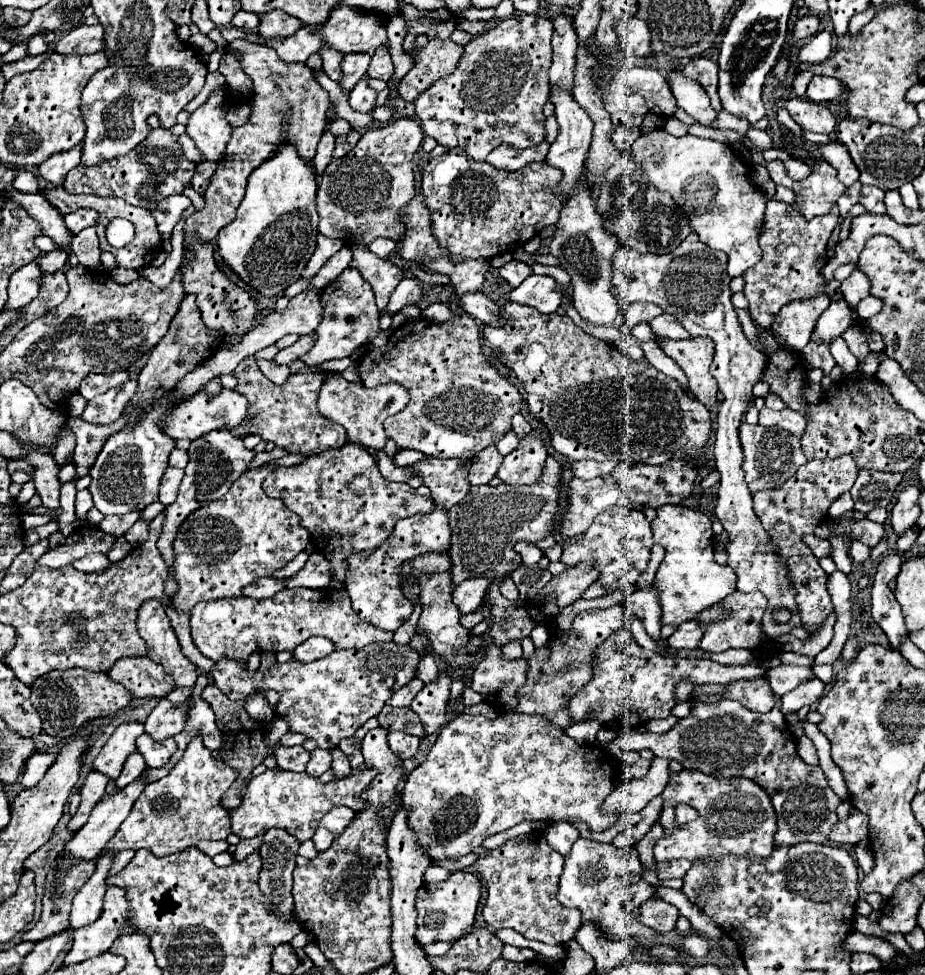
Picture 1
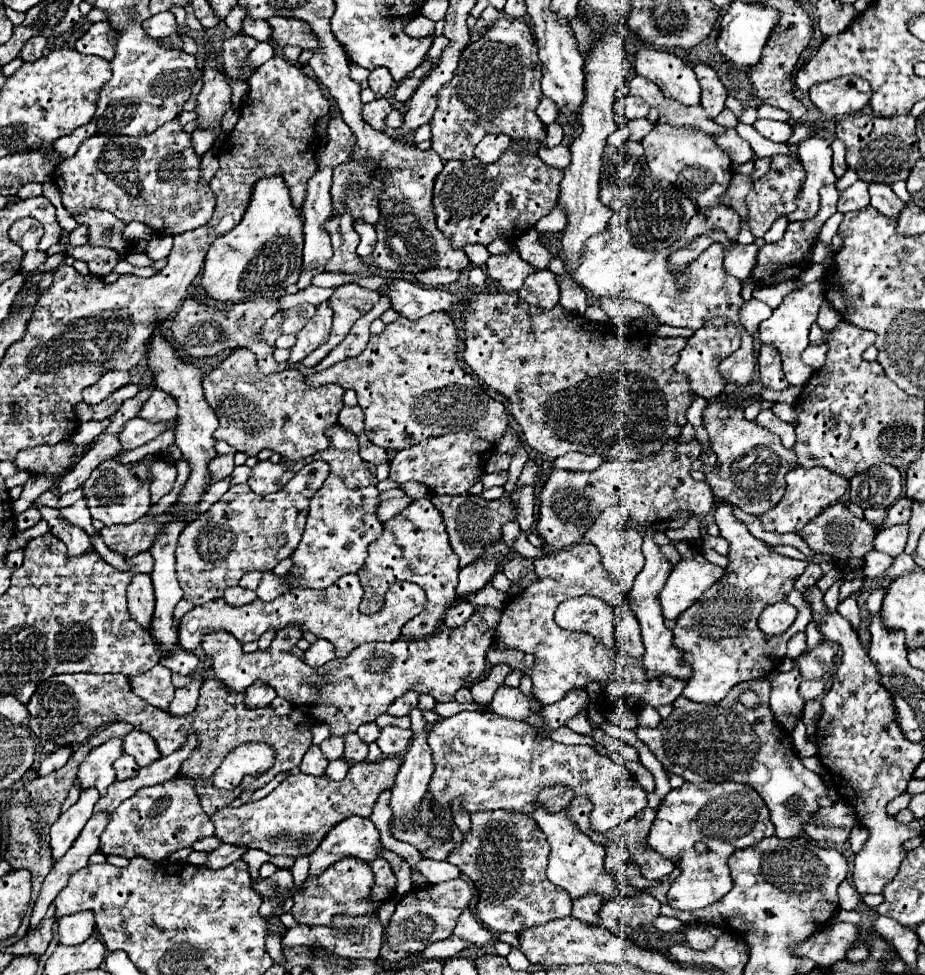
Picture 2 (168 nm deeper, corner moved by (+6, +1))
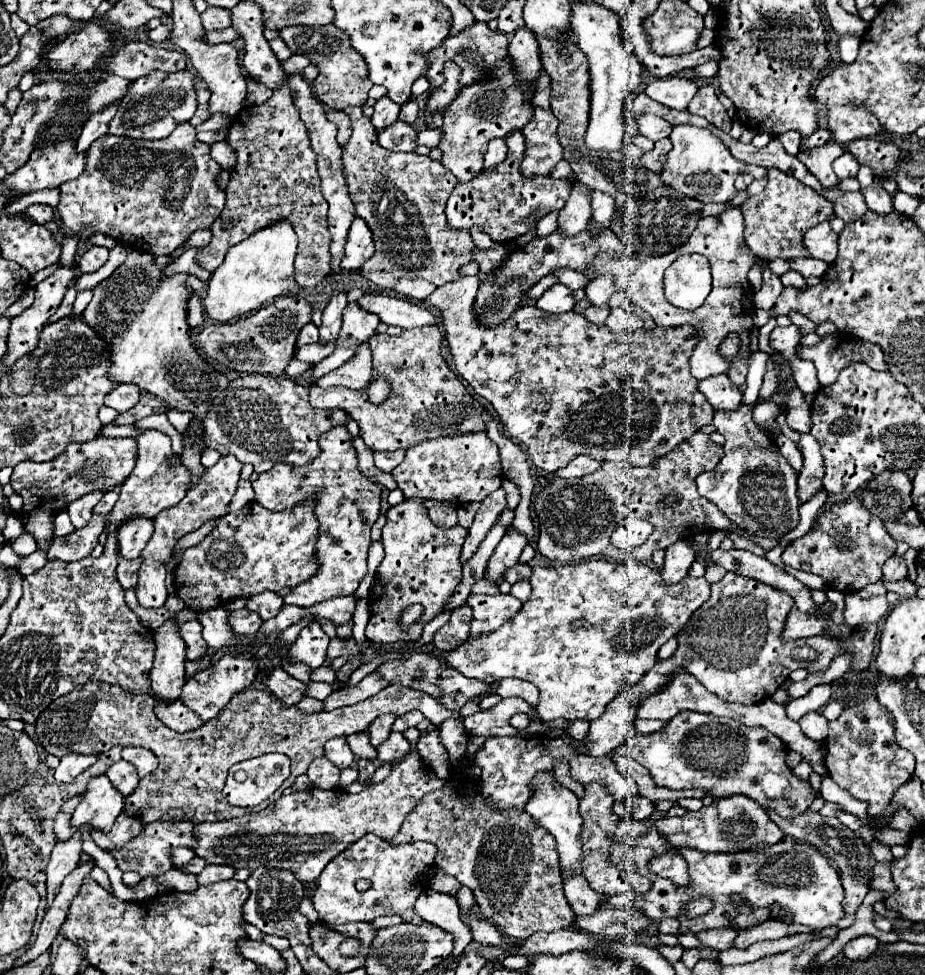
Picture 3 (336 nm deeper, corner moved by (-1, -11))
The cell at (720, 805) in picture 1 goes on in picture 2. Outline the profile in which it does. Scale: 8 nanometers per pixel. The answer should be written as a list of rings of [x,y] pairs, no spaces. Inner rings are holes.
[[[684,782],[680,788],[670,790],[660,804],[648,834],[648,846],[664,858],[676,862],[682,870],[668,890],[668,904],[676,910],[696,910],[726,896],[733,886],[727,866],[730,854],[738,848],[750,848],[768,836],[774,836],[774,824],[770,822],[768,808],[764,800],[746,784]],[[696,842],[704,842],[712,854],[696,854]]]

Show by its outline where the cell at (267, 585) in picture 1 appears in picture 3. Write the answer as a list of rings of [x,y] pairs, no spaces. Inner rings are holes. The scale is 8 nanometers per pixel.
[[[247,608],[229,612],[229,626],[233,628],[235,636],[249,636],[255,634],[257,628],[261,628],[263,620],[257,616],[257,612],[251,612]]]

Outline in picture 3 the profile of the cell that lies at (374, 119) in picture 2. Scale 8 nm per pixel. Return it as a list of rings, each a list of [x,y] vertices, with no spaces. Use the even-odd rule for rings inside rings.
[[[397,120],[393,126],[379,132],[379,144],[391,152],[415,152],[415,148],[419,146],[415,136],[417,130],[413,126]]]

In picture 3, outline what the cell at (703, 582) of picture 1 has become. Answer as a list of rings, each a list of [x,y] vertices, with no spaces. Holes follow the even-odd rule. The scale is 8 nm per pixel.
[[[581,560],[577,564],[565,564],[565,566],[533,566],[533,576],[529,578],[531,582],[531,596],[529,600],[523,604],[523,608],[509,620],[505,622],[501,628],[485,634],[485,636],[477,636],[477,638],[467,638],[461,646],[457,646],[455,650],[449,650],[443,654],[443,660],[453,666],[453,670],[457,672],[465,672],[467,678],[477,678],[477,680],[483,680],[487,682],[489,686],[493,686],[493,682],[499,682],[503,678],[519,678],[519,680],[527,680],[527,682],[533,682],[537,688],[539,688],[539,694],[541,694],[541,700],[537,704],[537,714],[543,722],[549,722],[549,720],[557,720],[557,718],[563,718],[563,720],[569,720],[573,722],[575,718],[583,718],[583,720],[595,720],[599,718],[607,704],[617,696],[621,694],[625,688],[637,684],[645,672],[649,672],[649,668],[655,666],[657,662],[657,650],[669,640],[673,638],[683,626],[685,622],[689,620],[689,616],[701,608],[701,604],[705,604],[709,600],[709,582],[705,578],[693,578],[693,576],[685,576],[685,580],[677,582],[677,584],[665,584],[661,578],[659,571],[652,570],[645,564],[637,564],[637,562],[609,562],[609,560]],[[573,622],[583,622],[581,628],[573,628]]]

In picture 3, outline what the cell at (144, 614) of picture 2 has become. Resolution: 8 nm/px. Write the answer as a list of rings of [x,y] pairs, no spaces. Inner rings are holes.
[[[221,456],[215,466],[205,470],[205,476],[189,488],[187,496],[173,508],[167,508],[153,520],[153,536],[147,542],[147,546],[141,552],[141,568],[139,568],[139,584],[137,584],[137,598],[143,608],[161,608],[167,600],[167,588],[165,588],[165,564],[171,560],[173,546],[177,540],[189,532],[199,530],[205,522],[221,518],[227,514],[227,508],[231,504],[231,498],[237,490],[239,482],[239,472],[241,472],[241,462],[235,456]]]

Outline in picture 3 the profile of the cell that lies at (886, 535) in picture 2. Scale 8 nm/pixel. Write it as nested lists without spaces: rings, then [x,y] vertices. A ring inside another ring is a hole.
[[[891,556],[883,566],[883,580],[903,580],[907,578],[907,566],[905,560],[899,556]]]

